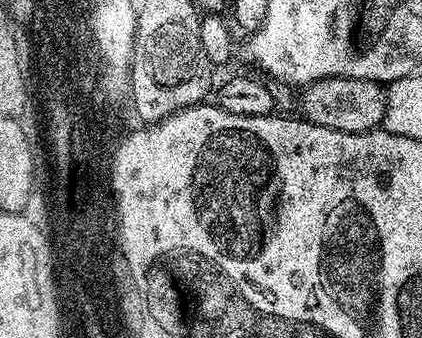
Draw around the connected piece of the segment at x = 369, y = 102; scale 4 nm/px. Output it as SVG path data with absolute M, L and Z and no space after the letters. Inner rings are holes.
M326 77L307 84L298 95L299 110L304 111L309 123L326 129L342 129L346 133L370 131L384 122L388 97L385 88L373 79L358 77Z

